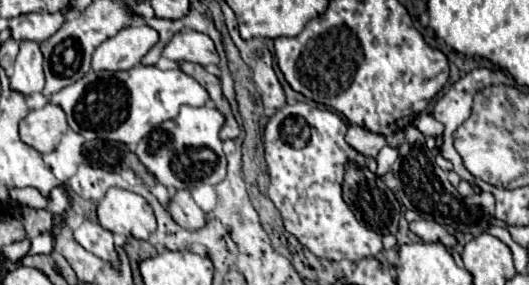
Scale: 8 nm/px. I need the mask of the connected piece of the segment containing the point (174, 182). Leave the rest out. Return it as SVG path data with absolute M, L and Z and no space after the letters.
M183 106L179 116L163 122L151 134L147 134L135 148L139 162L167 188L191 188L193 184L207 182L217 184L225 178L225 154L221 150L219 128L223 126L223 116L217 108L191 108Z

